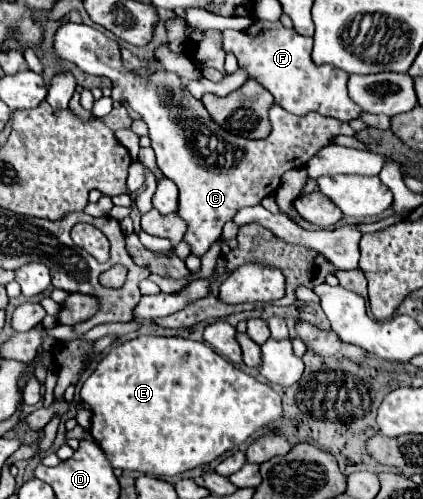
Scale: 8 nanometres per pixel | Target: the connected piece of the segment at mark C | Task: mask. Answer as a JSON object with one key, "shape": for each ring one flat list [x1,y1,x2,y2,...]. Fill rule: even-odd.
{"shape":[[64,23,54,37,54,47,62,59,76,63,82,71,96,77,106,77,112,83,112,100,126,103,144,119,144,123,148,125,148,137,152,141,152,149,156,153,156,163,160,171,168,179,172,179,180,189,178,215,188,223,184,241,190,243,192,253,198,257,202,257,210,249,210,245,218,241,224,223,230,221,238,209,246,205,258,205,264,197,272,195,278,189,280,179,286,171,306,167,306,163,320,149,332,145,338,135,356,135,356,131,348,123,342,123,338,119,328,119,316,113,298,117,284,111,280,105,272,105,272,133,266,139,232,139,232,143,244,143,244,159,240,159,240,163,236,163,232,171,200,167,200,163,192,159,192,149,187,146,181,124,197,117,219,140,228,134,228,131,212,120,201,100,197,100,186,91,186,83,179,76,168,71,156,71,148,79,144,79,140,73,128,71,122,65,118,41,88,25],[183,112,187,112,188,115,185,120,180,116]]}

